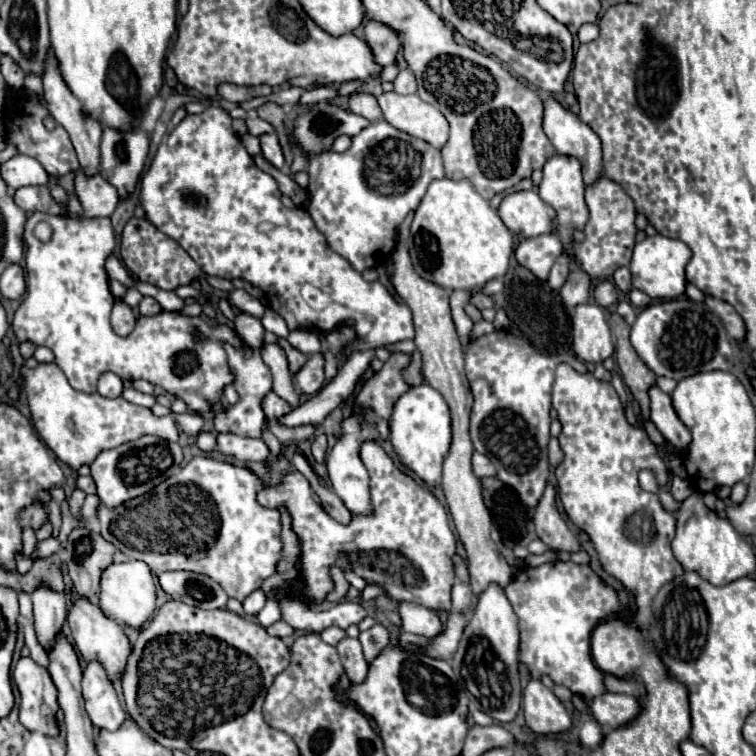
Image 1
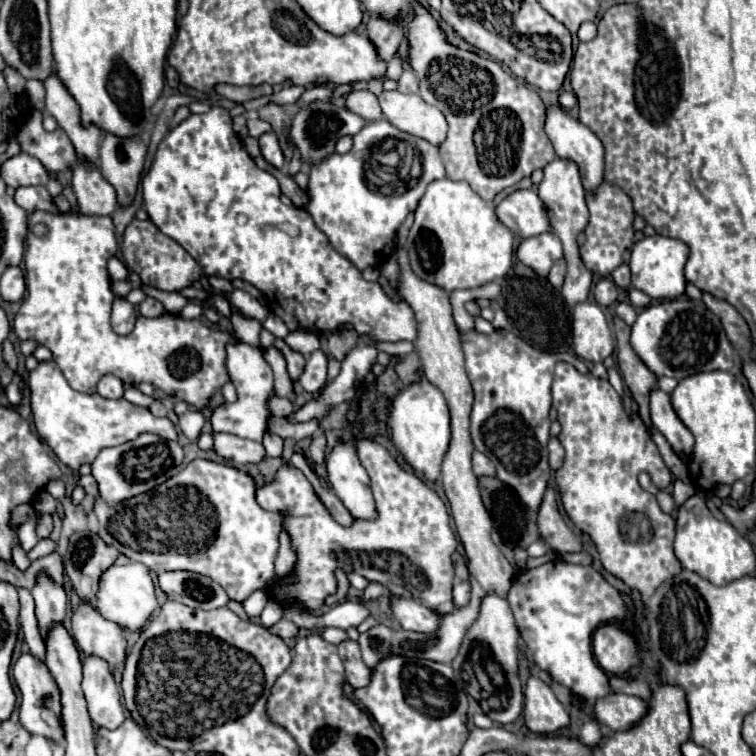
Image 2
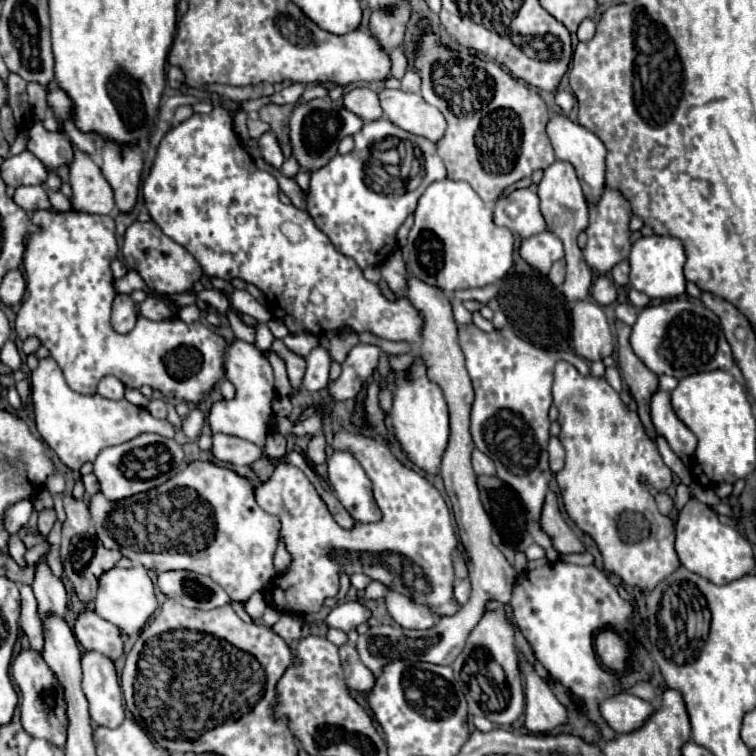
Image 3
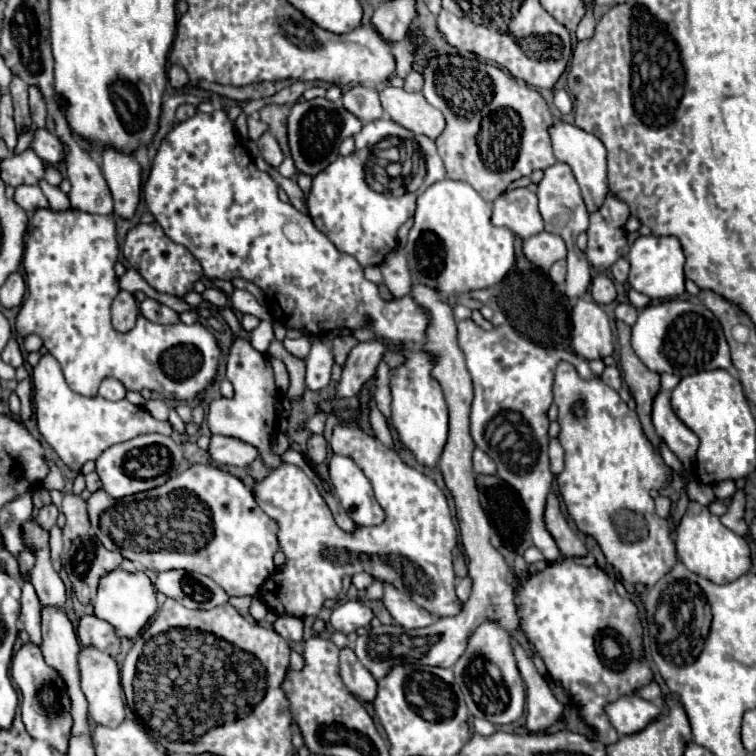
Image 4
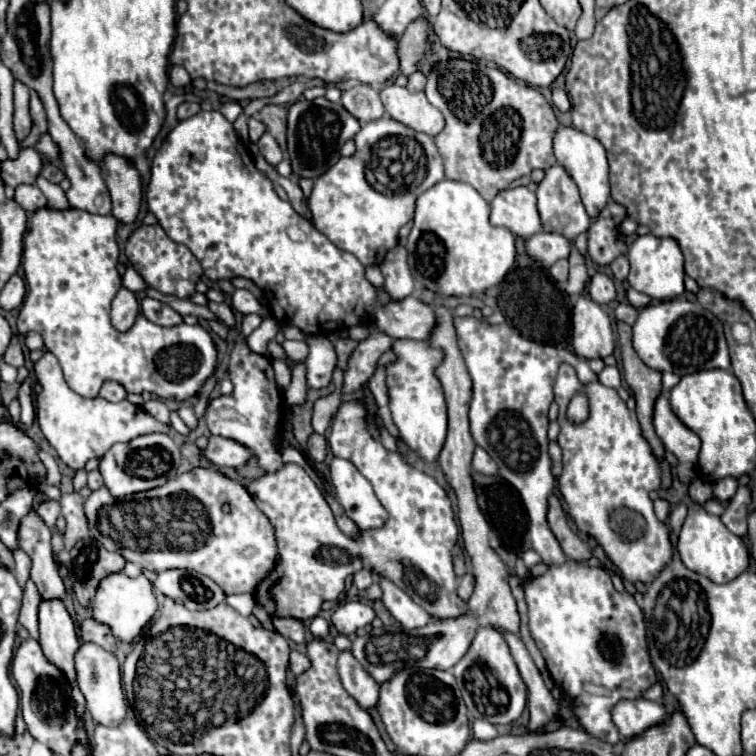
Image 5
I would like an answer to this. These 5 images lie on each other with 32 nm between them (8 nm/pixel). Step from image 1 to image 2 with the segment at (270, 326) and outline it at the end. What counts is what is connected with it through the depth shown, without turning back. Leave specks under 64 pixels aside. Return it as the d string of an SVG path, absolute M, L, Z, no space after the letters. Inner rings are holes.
M268 312L268 316L266 316L266 320L262 322L262 326L264 326L266 330L270 330L276 338L286 338L286 336L288 336L286 324L284 324L276 314L272 314L272 312Z

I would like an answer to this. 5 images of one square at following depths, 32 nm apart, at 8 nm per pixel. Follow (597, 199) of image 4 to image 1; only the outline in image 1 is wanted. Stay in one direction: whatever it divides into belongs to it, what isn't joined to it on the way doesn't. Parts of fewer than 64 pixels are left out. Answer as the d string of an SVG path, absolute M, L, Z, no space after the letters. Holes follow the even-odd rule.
M550 96L548 100L544 100L542 128L544 128L546 136L550 138L550 142L554 144L554 148L556 148L558 154L576 156L582 162L584 182L586 184L596 182L596 178L602 174L602 148L600 148L598 134L588 124L584 124L568 106L564 106L560 100L556 100L554 96Z

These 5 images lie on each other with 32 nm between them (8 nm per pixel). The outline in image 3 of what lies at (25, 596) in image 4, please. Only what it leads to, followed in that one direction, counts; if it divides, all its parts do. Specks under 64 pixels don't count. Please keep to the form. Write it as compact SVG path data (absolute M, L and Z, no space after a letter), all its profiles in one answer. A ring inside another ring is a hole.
M20 586L20 600L22 600L22 612L20 612L20 626L24 634L28 636L30 648L42 654L44 648L44 636L42 636L42 622L36 612L36 598L32 594L30 586Z

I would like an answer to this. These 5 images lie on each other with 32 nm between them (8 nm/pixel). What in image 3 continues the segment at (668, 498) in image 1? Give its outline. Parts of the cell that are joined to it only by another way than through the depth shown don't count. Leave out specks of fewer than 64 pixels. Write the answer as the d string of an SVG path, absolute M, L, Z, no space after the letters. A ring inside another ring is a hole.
M660 492L660 494L656 496L656 504L658 504L658 510L660 510L662 514L666 514L666 516L674 514L674 502L672 502L672 498L670 498L666 492Z

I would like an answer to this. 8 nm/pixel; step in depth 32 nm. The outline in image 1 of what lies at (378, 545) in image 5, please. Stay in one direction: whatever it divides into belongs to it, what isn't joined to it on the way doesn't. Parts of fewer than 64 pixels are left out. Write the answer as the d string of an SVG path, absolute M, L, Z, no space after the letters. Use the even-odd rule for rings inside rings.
M366 442L360 450L360 458L370 474L370 500L372 500L372 514L354 514L350 524L338 524L332 520L314 500L310 494L310 484L300 472L290 472L282 478L282 482L276 488L264 488L258 494L258 502L268 508L278 508L280 504L286 504L292 514L292 526L294 532L302 540L302 582L304 582L304 596L310 598L312 604L324 600L324 596L330 592L330 576L328 568L332 564L338 564L340 568L352 568L358 576L362 576L368 584L378 584L394 602L414 602L432 610L450 610L450 588L454 578L452 568L452 554L456 550L456 538L448 522L448 514L444 506L434 498L434 494L412 480L408 474L400 472L390 456L382 450L382 446L374 442Z

